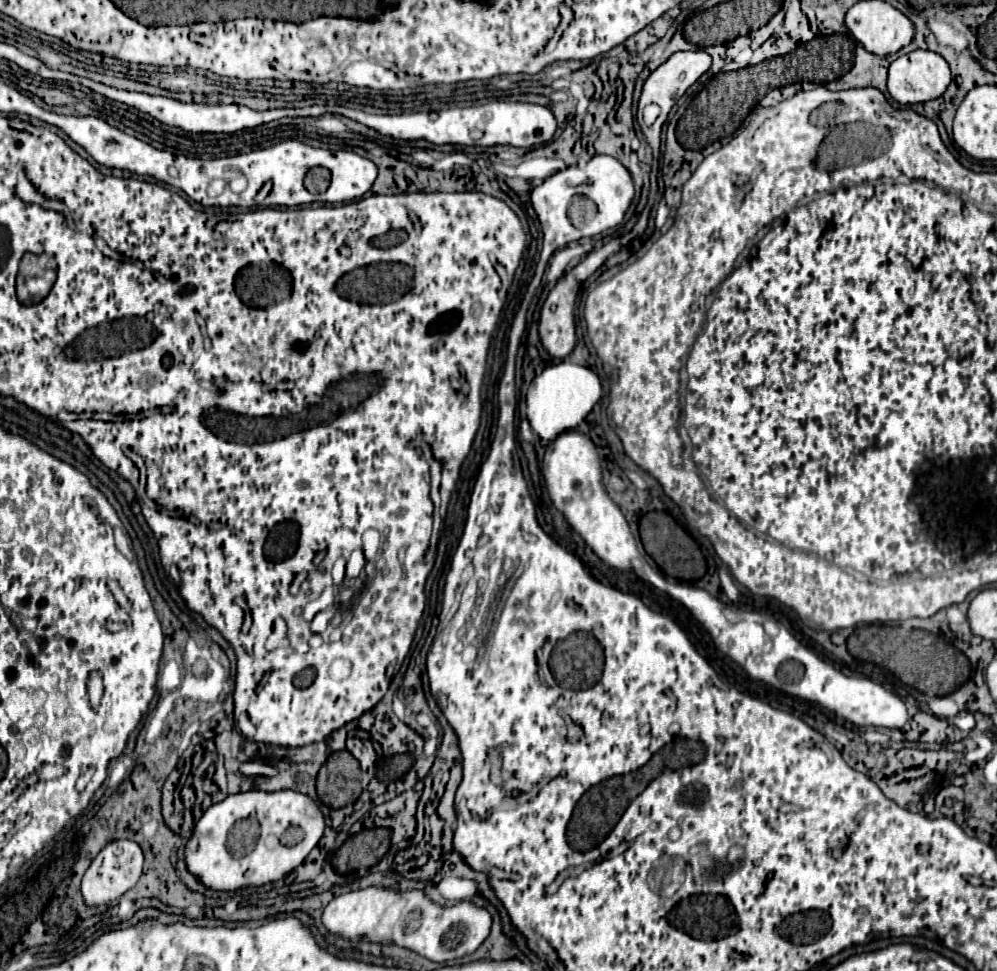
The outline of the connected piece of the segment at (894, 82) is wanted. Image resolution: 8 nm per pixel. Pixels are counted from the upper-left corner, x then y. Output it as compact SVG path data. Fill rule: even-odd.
M920 49L912 51L908 55L898 57L888 69L888 91L902 105L938 99L946 91L950 81L952 81L952 75L950 75L948 61L934 51L920 51Z

